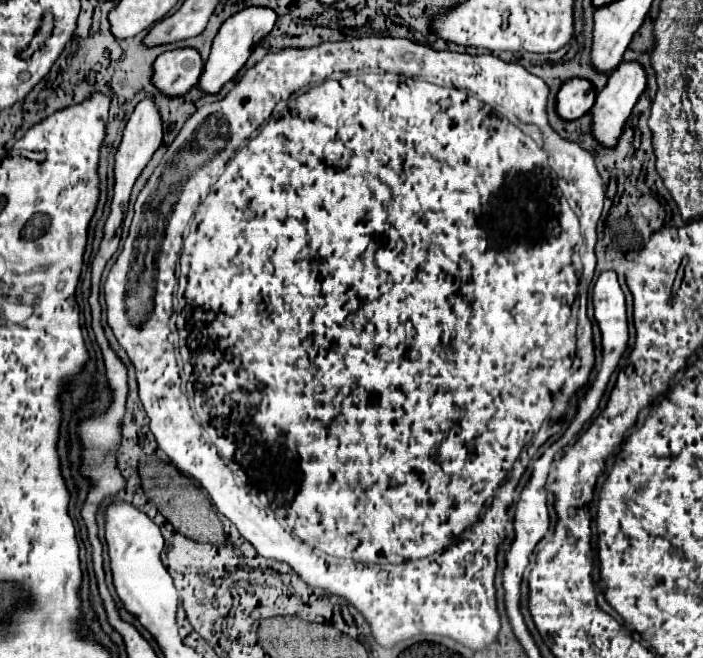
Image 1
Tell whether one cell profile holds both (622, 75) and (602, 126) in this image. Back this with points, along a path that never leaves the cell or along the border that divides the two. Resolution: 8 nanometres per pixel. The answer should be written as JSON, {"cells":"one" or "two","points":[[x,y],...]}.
{"cells":"one","points":[[612,97],[613,119]]}

